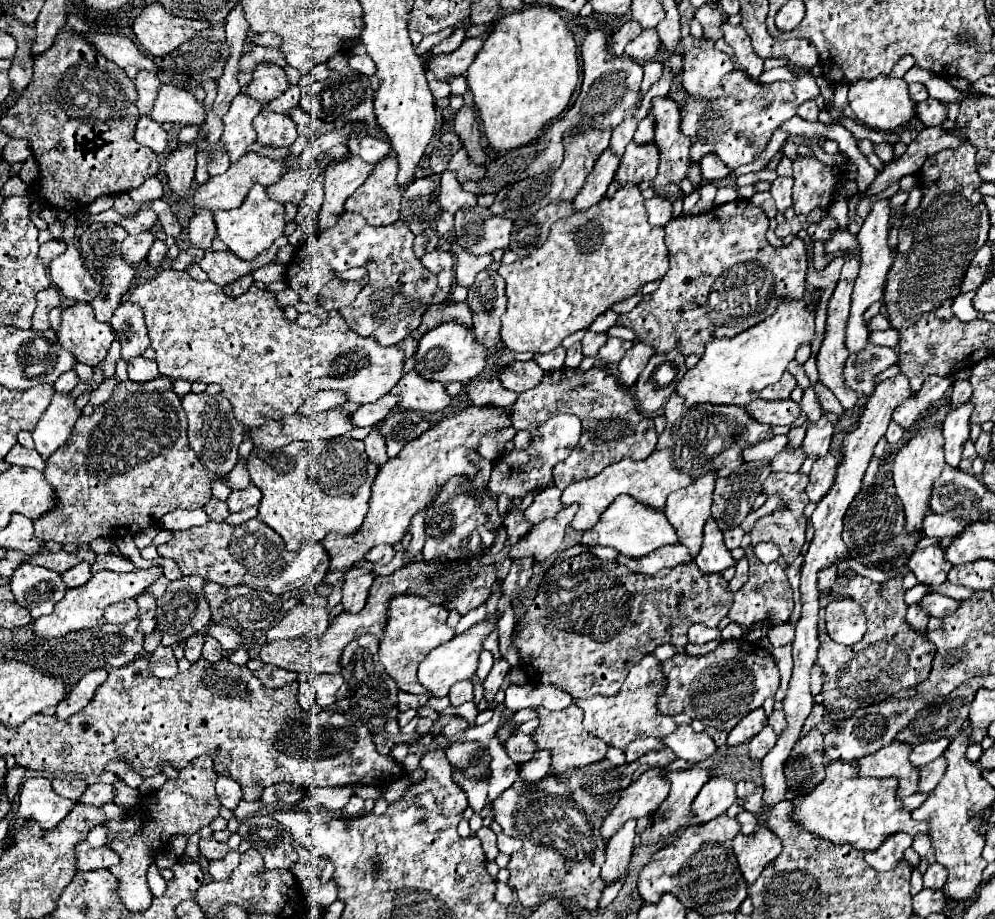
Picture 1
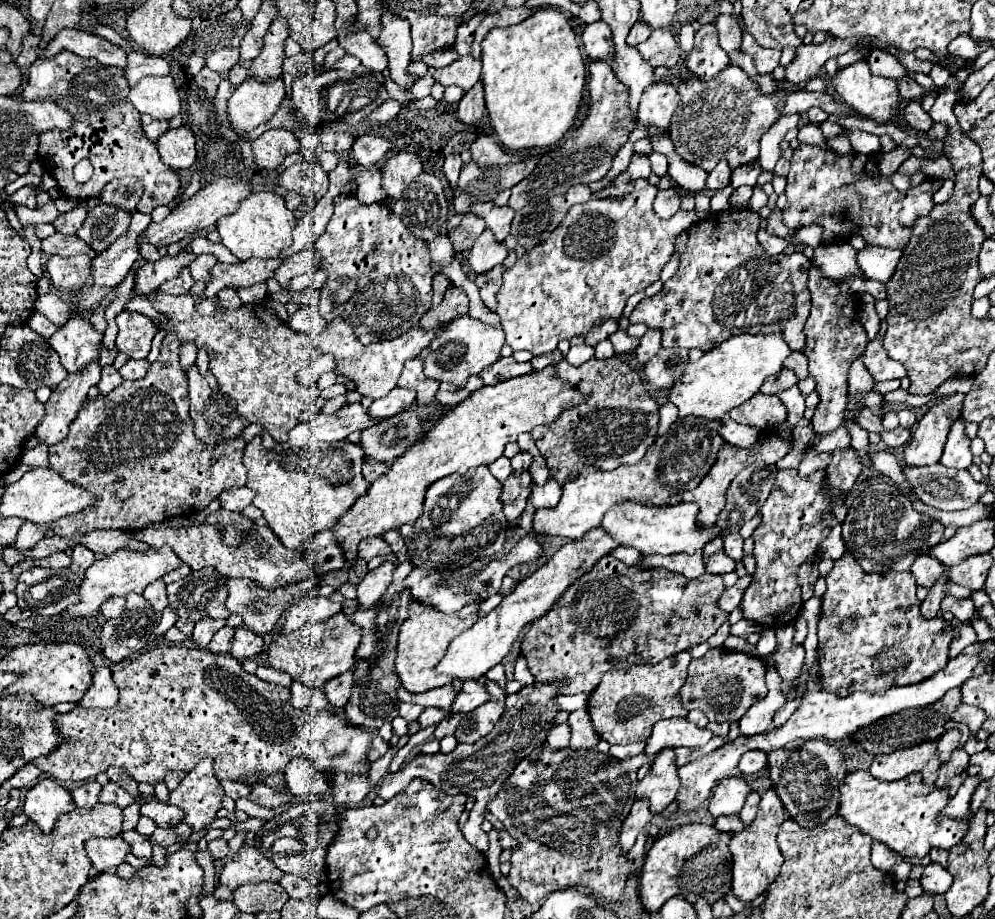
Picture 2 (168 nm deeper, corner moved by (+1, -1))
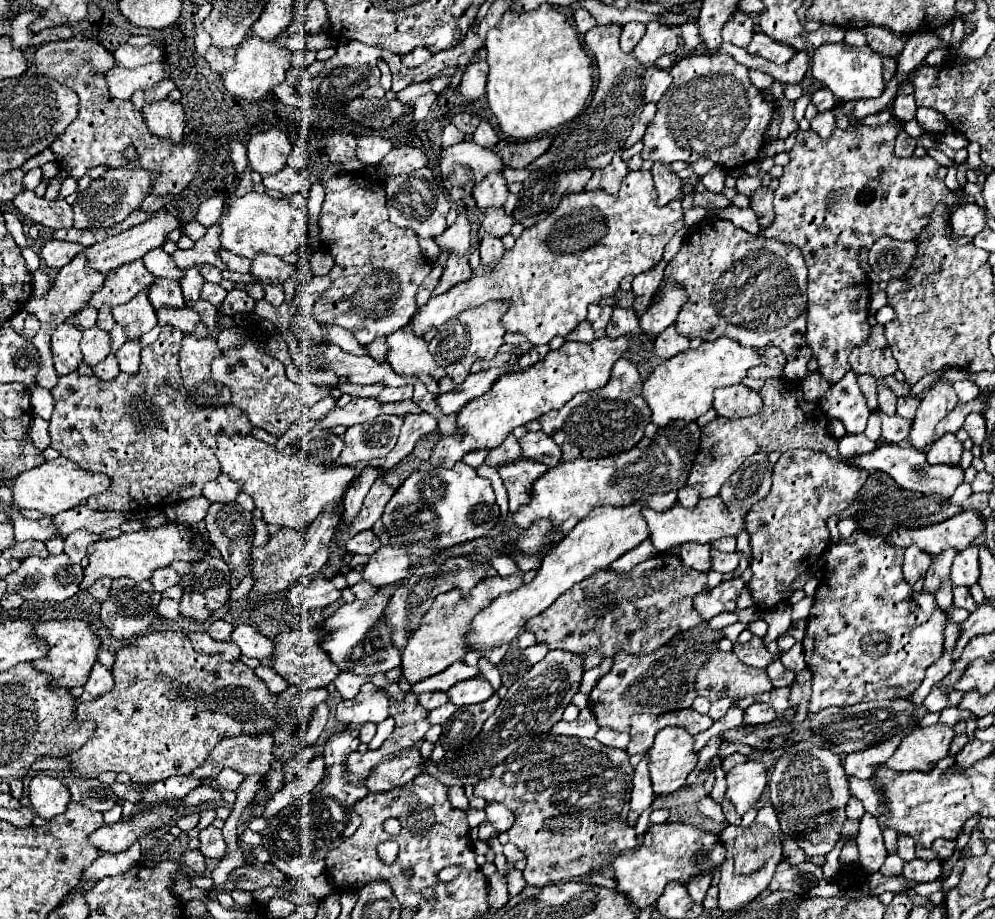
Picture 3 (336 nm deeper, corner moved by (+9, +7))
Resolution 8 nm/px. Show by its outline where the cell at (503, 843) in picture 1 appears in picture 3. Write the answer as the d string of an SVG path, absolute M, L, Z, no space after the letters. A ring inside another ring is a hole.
M488 803L484 807L486 811L486 817L488 821L494 825L496 833L502 833L502 831L508 831L514 823L514 815L504 807L504 805L496 805L496 803Z

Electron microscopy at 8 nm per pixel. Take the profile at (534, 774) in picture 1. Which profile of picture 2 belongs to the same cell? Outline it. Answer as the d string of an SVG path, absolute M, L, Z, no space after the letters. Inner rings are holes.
M568 723L556 725L548 735L548 747L562 749L562 747L568 747L568 743L570 743L570 725Z

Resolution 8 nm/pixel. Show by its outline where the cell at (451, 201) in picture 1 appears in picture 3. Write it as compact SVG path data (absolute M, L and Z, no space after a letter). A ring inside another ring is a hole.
M450 123L450 125L446 125L446 129L444 129L444 133L442 133L442 149L444 147L452 147L452 145L456 145L456 143L460 143L462 141L462 133Z

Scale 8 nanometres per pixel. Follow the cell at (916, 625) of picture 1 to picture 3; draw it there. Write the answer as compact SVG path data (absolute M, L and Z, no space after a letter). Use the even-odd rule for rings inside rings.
M948 549L948 551L934 557L934 561L932 561L932 565L924 577L924 593L934 595L942 583L950 581L950 565L952 565L954 555L956 555L956 551Z

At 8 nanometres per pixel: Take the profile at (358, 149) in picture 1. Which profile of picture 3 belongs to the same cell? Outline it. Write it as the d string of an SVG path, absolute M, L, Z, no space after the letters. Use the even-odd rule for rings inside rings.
M360 135L356 137L358 141L358 159L364 165L378 165L382 161L382 157L394 147L392 141L382 139L382 137L374 137L374 135Z

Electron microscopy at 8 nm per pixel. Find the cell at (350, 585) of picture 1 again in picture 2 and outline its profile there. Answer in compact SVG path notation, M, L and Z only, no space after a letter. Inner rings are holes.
M382 563L378 569L368 571L368 575L358 583L358 603L360 607L372 607L388 589L392 583L392 573L396 569L396 563Z

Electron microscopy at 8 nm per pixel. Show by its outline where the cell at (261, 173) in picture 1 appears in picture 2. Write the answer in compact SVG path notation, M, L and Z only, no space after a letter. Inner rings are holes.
M220 177L218 181L206 185L204 189L200 189L198 193L194 193L190 199L182 201L178 207L172 209L172 213L160 221L160 223L150 223L150 227L146 227L144 231L144 241L154 245L156 249L160 247L168 247L172 243L182 241L184 237L188 237L190 233L196 233L200 229L208 229L212 227L220 217L236 211L238 203L250 195L250 187L248 187L248 179L232 179L232 177Z

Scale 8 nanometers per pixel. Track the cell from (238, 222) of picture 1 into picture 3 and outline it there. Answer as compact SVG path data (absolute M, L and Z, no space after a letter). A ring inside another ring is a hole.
M250 191L242 197L232 195L228 201L230 203L228 203L226 215L220 217L218 225L222 229L222 233L220 233L222 247L226 247L234 255L248 257L248 259L252 259L258 253L282 257L286 253L296 251L298 247L306 245L306 241L308 241L308 215L304 211L300 211L298 207L286 203L286 199Z

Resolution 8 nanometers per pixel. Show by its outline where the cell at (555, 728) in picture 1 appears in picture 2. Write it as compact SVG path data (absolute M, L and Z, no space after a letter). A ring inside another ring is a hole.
M578 709L574 713L570 713L570 719L568 719L570 727L572 727L572 739L570 739L570 745L572 749L594 749L596 743L598 743L598 735L592 727L592 721L590 721L590 715L586 709Z

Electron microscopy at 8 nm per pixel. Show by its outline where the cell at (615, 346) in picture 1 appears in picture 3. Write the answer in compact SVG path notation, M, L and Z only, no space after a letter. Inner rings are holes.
M614 307L614 315L606 327L606 335L612 339L612 337L632 335L632 333L638 333L638 317L634 309Z

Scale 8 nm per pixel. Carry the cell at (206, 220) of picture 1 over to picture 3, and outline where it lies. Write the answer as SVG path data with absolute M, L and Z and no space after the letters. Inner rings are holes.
M194 265L194 267L188 267L184 271L184 277L180 279L180 285L182 285L182 293L184 293L184 299L190 301L190 299L200 299L200 289L204 285L204 279L202 279L202 273L200 273L202 265Z

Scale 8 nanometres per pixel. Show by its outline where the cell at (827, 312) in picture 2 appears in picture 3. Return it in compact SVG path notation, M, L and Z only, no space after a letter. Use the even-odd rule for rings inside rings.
M894 121L886 125L868 127L856 125L850 129L836 129L828 141L822 141L812 129L798 131L796 145L788 151L790 163L784 167L780 185L774 191L774 221L768 229L762 229L762 237L774 237L784 243L800 247L808 267L808 331L806 343L812 355L818 359L818 371L828 383L838 383L848 371L848 355L854 347L860 347L868 335L868 275L858 265L858 249L870 249L876 239L890 236L900 241L914 241L918 233L928 225L930 213L938 203L956 207L956 197L944 185L946 167L932 157L894 157L894 137L898 127Z

